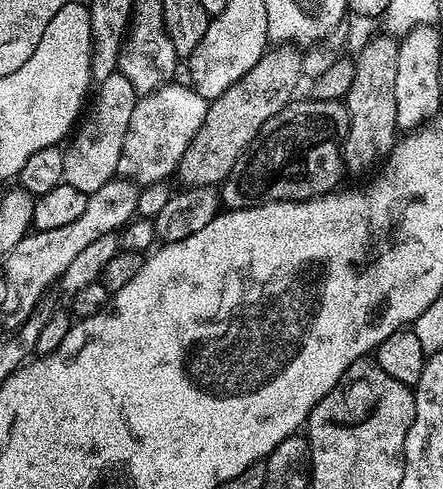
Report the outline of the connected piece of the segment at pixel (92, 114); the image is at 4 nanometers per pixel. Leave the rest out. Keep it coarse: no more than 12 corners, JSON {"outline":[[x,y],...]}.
{"outline":[[121,71],[98,81],[63,151],[64,183],[116,179],[136,99]]}

